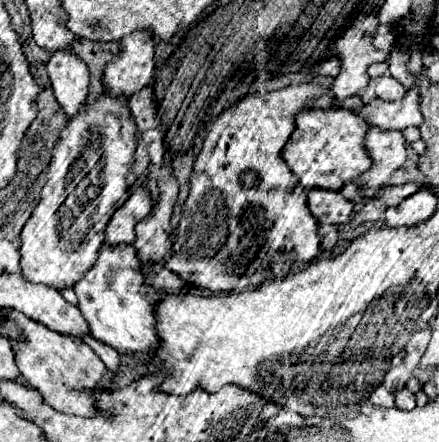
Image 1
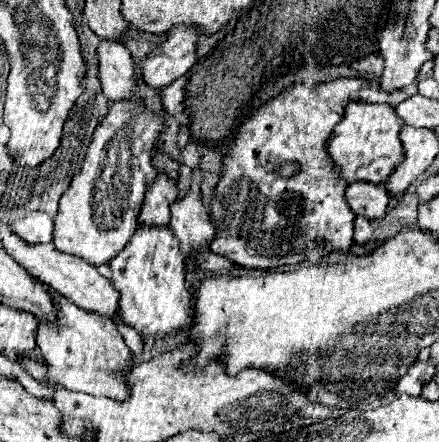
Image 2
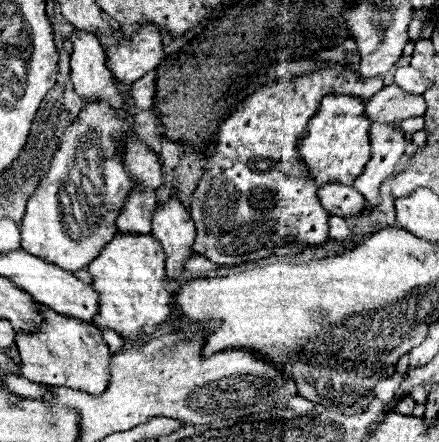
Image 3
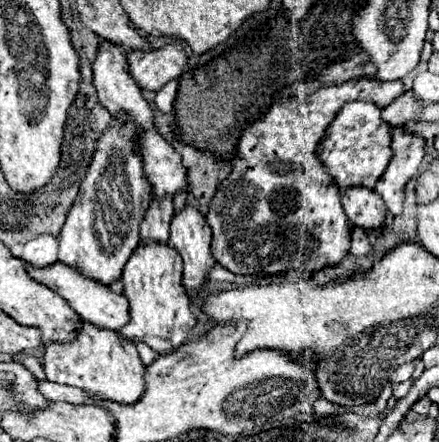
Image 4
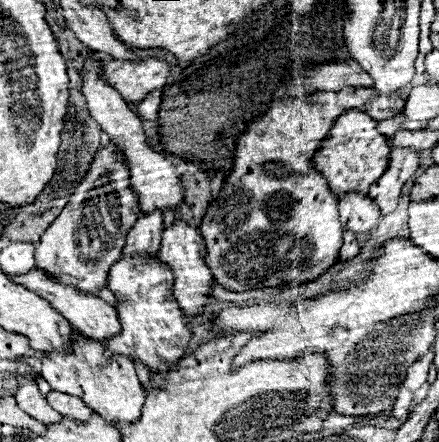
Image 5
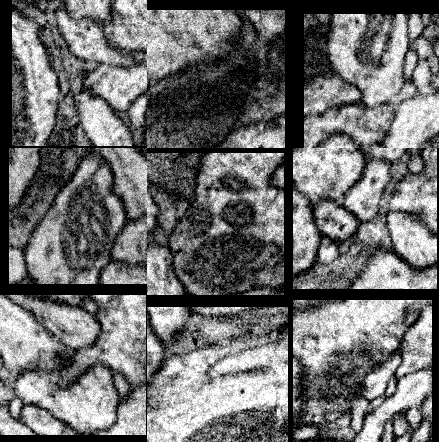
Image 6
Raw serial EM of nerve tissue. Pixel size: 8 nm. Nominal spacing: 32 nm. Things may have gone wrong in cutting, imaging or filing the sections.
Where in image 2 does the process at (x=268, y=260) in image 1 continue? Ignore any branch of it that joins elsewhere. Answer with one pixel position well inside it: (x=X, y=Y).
(x=282, y=206)

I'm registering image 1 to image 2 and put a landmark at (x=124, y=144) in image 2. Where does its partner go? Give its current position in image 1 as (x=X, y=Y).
(x=90, y=169)

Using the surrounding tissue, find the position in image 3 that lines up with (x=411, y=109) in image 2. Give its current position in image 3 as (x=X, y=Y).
(x=384, y=100)

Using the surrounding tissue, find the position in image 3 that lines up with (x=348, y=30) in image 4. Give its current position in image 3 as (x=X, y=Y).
(x=336, y=15)

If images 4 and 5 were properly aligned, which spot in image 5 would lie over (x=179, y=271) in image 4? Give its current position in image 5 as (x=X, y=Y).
(x=171, y=281)

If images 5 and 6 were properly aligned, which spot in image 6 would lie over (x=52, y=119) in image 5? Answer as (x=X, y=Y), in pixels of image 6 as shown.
(x=38, y=128)

